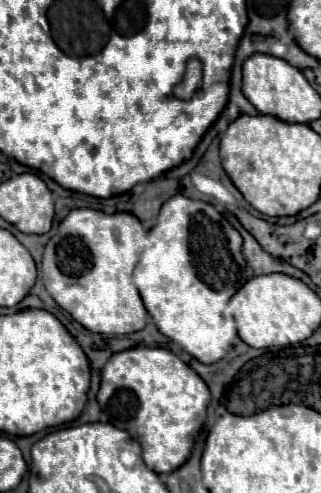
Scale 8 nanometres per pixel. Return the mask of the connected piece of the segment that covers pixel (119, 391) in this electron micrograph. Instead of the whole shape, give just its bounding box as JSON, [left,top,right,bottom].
[98,348,210,474]

